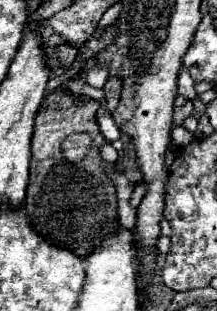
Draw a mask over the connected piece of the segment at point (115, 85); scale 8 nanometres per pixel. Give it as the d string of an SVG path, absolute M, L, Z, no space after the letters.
M108 77L106 85L104 85L104 93L106 93L106 103L108 103L108 111L112 113L118 105L118 95L122 91L122 81L120 79L114 79L114 77Z

